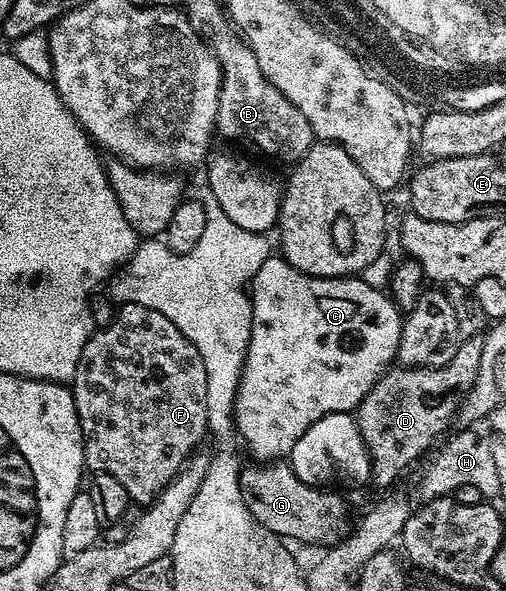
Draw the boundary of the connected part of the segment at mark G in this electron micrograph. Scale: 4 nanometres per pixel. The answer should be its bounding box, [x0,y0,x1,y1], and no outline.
[240,461,348,545]

